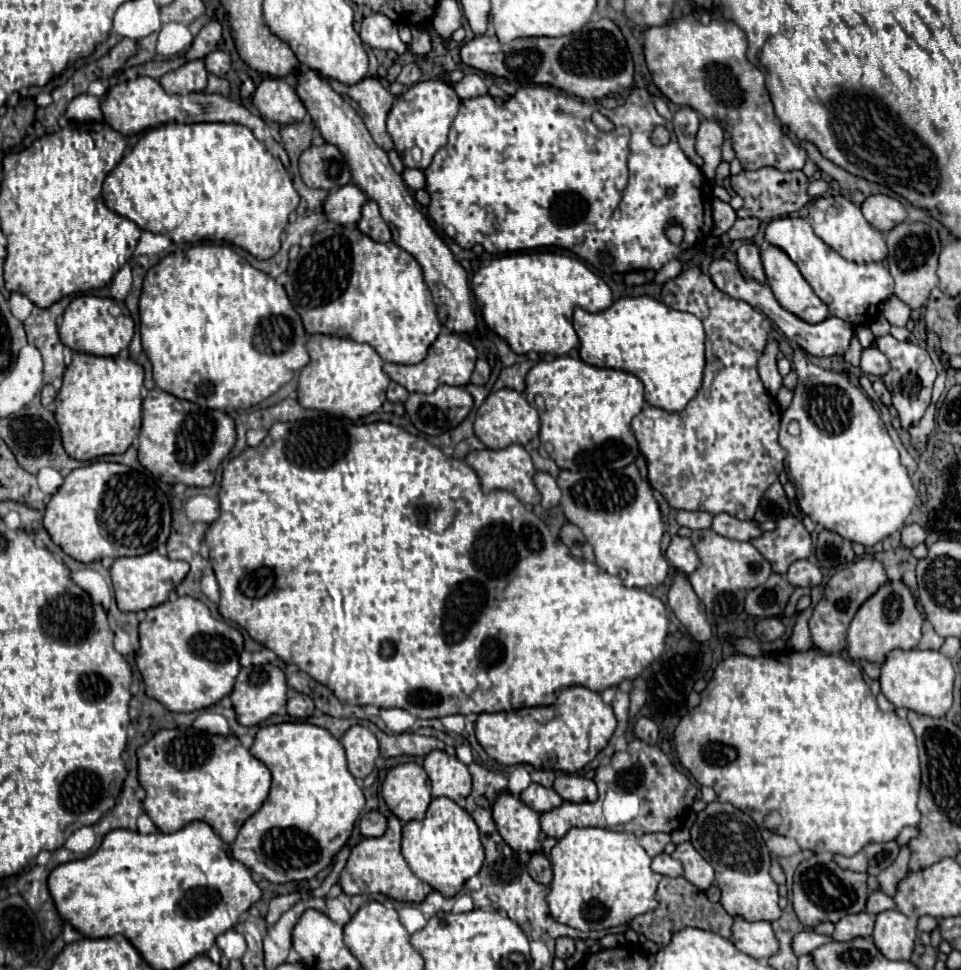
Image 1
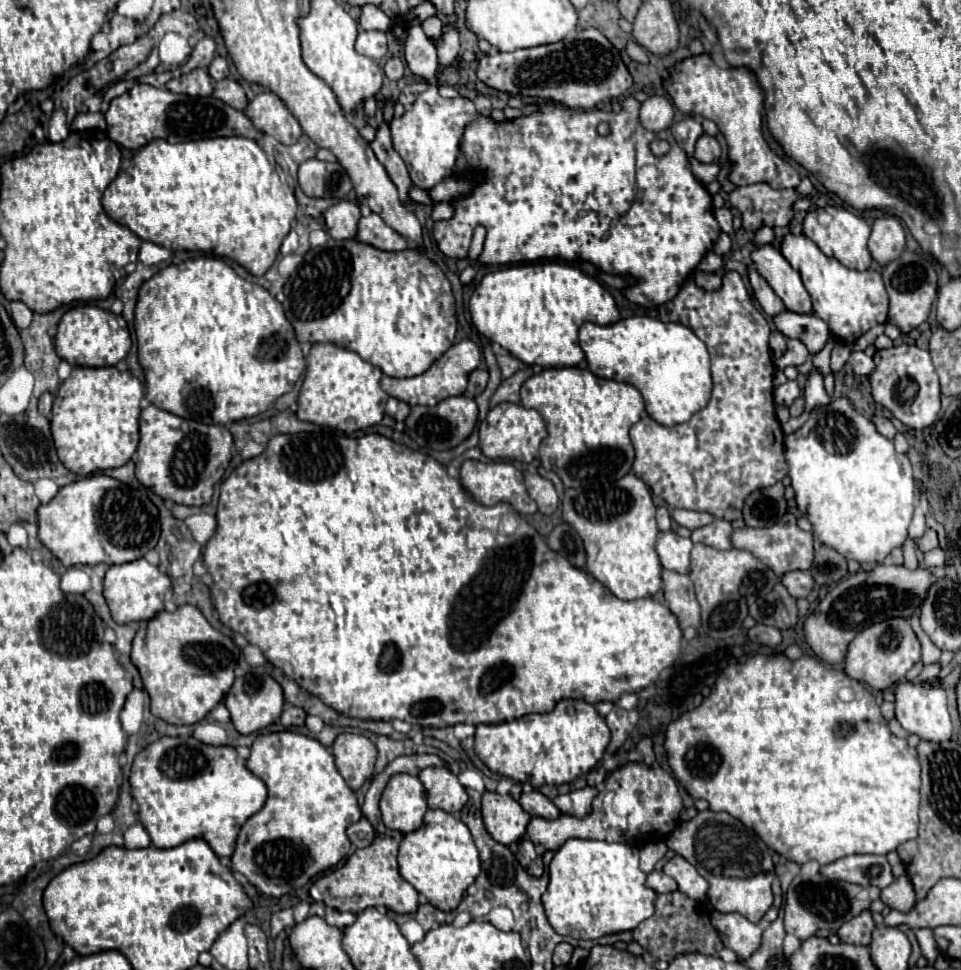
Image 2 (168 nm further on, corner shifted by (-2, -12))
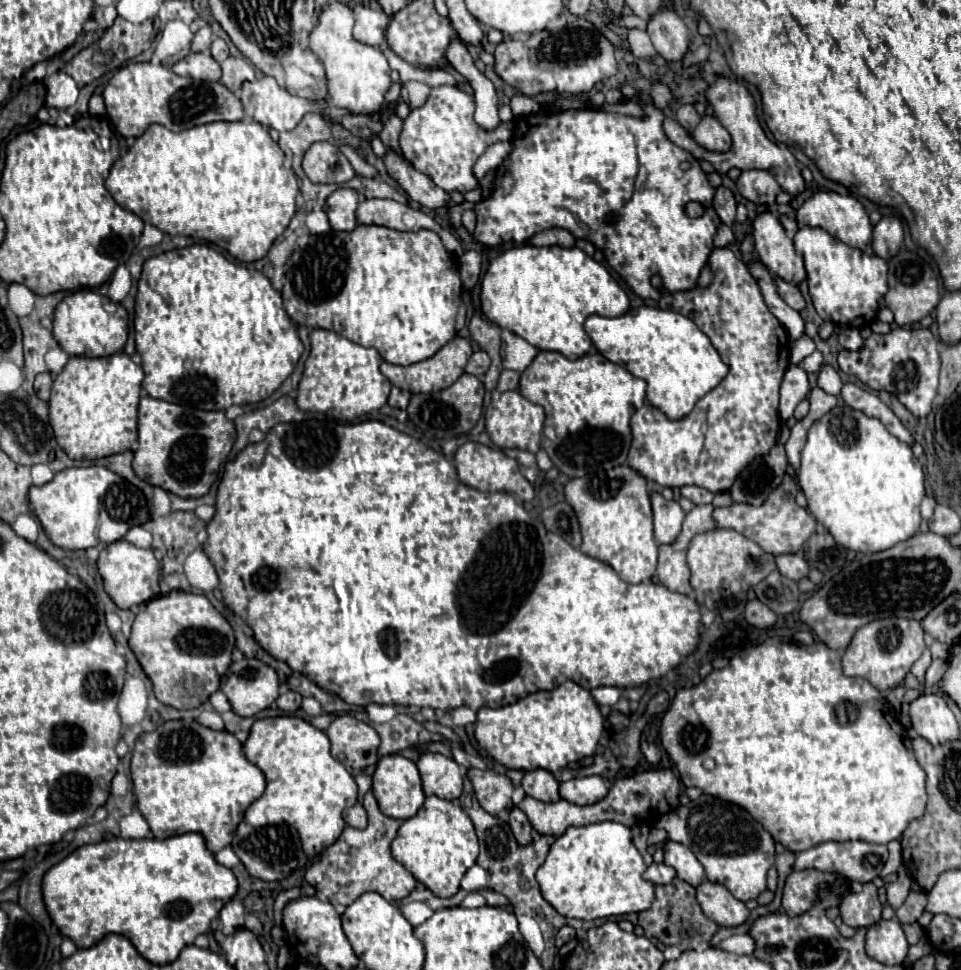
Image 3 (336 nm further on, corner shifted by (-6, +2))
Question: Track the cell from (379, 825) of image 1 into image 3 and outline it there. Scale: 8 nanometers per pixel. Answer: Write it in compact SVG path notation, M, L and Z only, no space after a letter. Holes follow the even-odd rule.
M358 802L354 804L352 808L346 808L344 812L344 822L352 828L366 828L368 826L368 820L366 820L366 810L364 806Z

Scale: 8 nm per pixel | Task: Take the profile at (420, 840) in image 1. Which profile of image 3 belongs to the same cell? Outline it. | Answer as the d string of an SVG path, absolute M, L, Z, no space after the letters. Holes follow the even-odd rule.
M428 796L416 816L402 822L392 842L392 856L438 898L450 898L460 890L460 880L478 858L478 838L472 820L450 800Z

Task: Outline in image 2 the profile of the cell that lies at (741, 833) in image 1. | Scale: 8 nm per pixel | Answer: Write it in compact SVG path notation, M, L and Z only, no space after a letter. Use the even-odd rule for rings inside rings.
M712 810L698 812L692 820L680 822L676 830L664 838L664 842L670 850L696 866L700 876L710 884L708 900L718 912L738 912L758 924L772 906L772 852L754 830L746 828L730 814Z

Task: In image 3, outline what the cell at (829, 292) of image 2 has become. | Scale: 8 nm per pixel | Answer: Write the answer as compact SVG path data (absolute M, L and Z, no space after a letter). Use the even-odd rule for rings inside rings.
M802 226L796 232L794 246L796 252L802 252L804 256L810 298L822 320L846 326L862 320L872 322L876 318L878 300L888 292L886 260L868 256L858 248L850 248L840 240L834 240L826 230L812 226Z

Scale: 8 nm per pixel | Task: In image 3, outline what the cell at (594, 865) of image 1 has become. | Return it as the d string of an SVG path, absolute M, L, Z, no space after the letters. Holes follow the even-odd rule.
M600 822L600 824L568 828L562 836L558 836L556 842L550 846L546 862L536 872L536 878L540 878L542 896L554 906L558 914L566 918L596 920L606 916L642 912L650 908L654 900L654 884L642 878L644 870L646 870L646 864L642 860L642 854L632 842L630 828L626 828L620 822Z

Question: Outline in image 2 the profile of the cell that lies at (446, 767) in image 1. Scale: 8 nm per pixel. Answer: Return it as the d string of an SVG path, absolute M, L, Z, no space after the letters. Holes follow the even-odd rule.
M424 768L418 778L424 784L428 808L440 808L450 814L458 814L468 802L464 786L448 768Z

